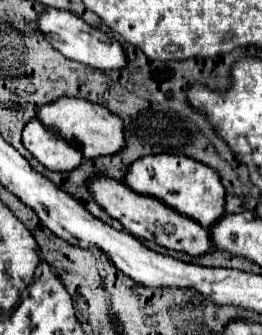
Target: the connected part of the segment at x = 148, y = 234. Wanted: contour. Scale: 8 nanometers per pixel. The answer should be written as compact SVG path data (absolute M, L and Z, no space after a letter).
M92 175L88 179L86 189L94 197L94 201L112 219L118 219L124 225L124 229L130 231L138 239L146 239L146 241L152 241L152 243L162 245L166 249L184 251L184 253L190 253L190 255L204 255L204 253L208 253L212 249L210 233L204 227L200 227L196 221L176 213L174 209L170 209L168 205L164 205L162 201L158 201L154 197L146 197L146 195L134 193L132 189L128 189L124 183L116 181L114 177Z

